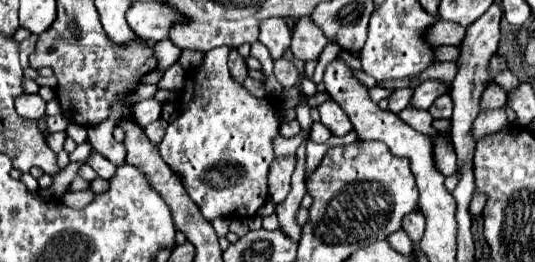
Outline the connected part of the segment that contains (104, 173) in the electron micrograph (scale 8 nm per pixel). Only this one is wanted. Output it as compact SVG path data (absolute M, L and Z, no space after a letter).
M93 151L89 157L87 157L87 161L85 161L101 179L111 179L113 177L113 171L117 169L113 163L109 163L101 153L97 153L97 151Z

